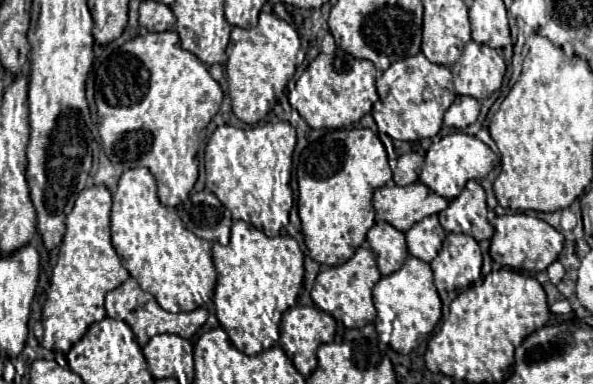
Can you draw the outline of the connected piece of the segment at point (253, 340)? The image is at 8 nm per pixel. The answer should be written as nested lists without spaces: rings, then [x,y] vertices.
[[[235,221],[229,245],[213,245],[217,287],[213,295],[215,313],[233,345],[245,355],[259,355],[279,341],[281,315],[295,307],[303,285],[303,253],[289,235],[267,237],[263,231]]]

